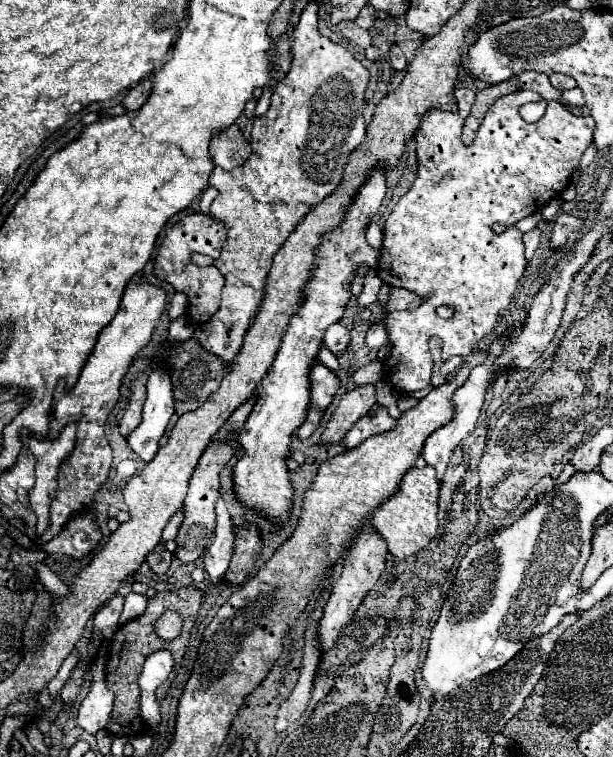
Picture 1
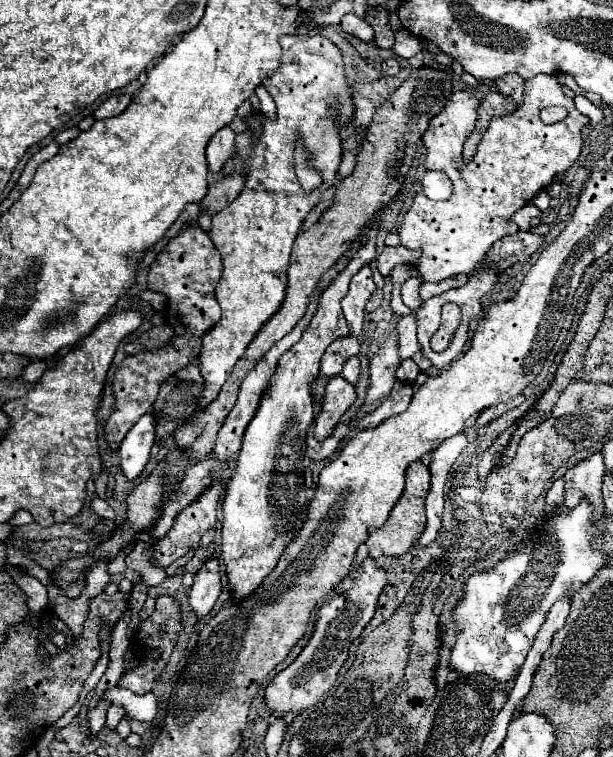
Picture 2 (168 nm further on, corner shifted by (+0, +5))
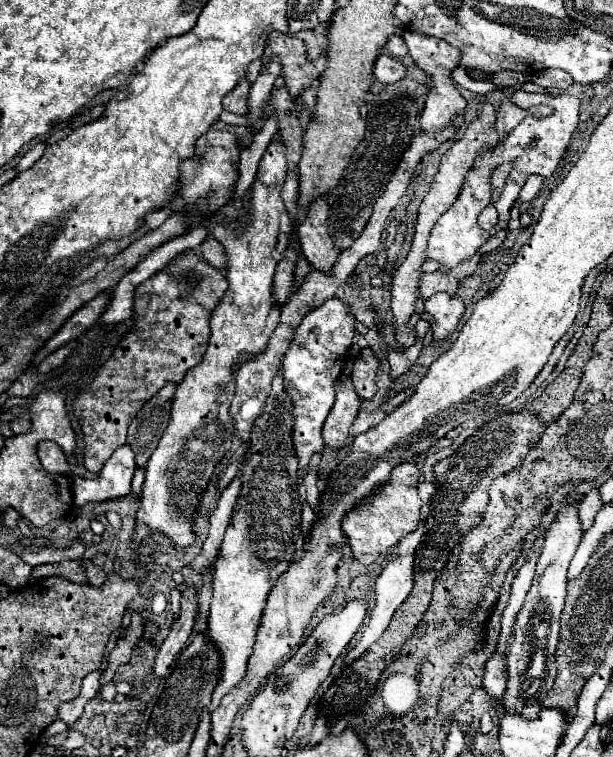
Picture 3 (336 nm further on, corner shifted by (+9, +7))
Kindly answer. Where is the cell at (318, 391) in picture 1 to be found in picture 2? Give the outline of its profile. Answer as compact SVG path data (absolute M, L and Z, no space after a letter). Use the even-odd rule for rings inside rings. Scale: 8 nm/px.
M333 377L327 383L325 401L323 407L315 419L315 435L317 441L325 441L333 435L335 427L339 425L341 417L347 413L347 409L355 403L355 387L349 385L343 377Z

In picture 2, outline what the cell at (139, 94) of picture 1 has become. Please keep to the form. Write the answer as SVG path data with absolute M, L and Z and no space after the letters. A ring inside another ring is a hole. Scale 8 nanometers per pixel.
M113 95L97 111L93 111L93 119L99 121L99 119L115 117L115 115L119 115L119 113L125 111L125 107L129 105L129 101L131 101L131 95Z

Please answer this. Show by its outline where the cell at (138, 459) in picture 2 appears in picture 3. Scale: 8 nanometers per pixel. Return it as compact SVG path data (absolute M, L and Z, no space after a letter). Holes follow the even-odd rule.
M122 445L104 463L96 479L72 479L73 503L81 507L88 501L106 501L124 497L130 493L132 475L136 471L136 461L130 445Z

